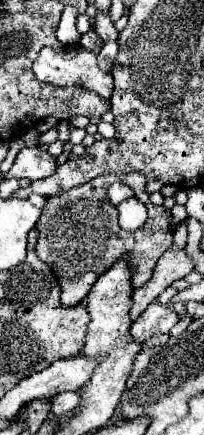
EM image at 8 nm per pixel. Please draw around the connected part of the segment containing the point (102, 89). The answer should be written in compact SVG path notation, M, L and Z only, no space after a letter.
M45 46L41 48L37 60L33 62L33 72L37 80L52 84L58 87L66 87L77 84L84 86L85 90L95 91L103 100L111 98L111 92L113 92L113 76L109 72L103 72L99 66L97 66L97 56L91 54L89 50L81 48L81 46L75 46L75 48L51 48L51 46Z

